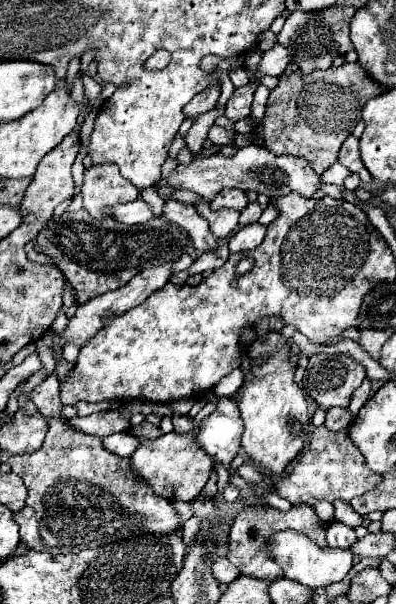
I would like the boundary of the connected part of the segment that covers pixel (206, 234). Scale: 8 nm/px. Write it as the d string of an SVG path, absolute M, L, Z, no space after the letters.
M167 201L163 205L163 215L169 219L169 223L177 225L189 235L195 249L204 252L218 247L221 239L211 235L209 225L191 205L179 203L179 201Z

